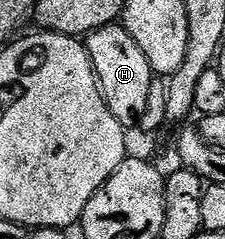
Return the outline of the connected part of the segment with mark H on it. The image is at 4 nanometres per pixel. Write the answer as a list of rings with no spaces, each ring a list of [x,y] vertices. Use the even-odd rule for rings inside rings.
[[[121,24],[93,30],[85,35],[84,45],[94,65],[98,87],[101,88],[104,100],[108,104],[108,112],[112,112],[116,120],[120,120],[123,128],[137,127],[144,111],[148,109],[148,91],[151,90],[156,77],[148,64],[148,56],[140,52],[140,44],[136,44],[136,40],[128,36]]]

